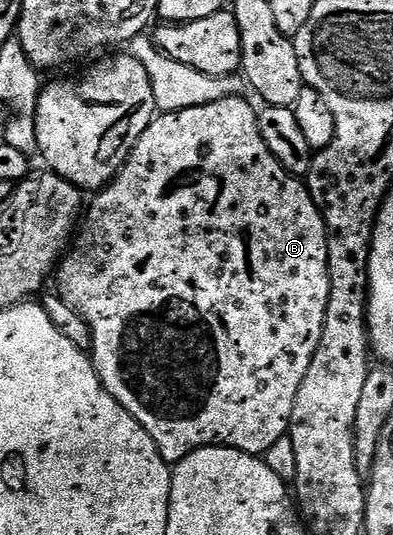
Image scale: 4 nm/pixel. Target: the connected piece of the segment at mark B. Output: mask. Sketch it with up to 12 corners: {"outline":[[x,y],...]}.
{"outline":[[246,96],[159,113],[57,266],[172,467],[288,436],[327,225]]}

